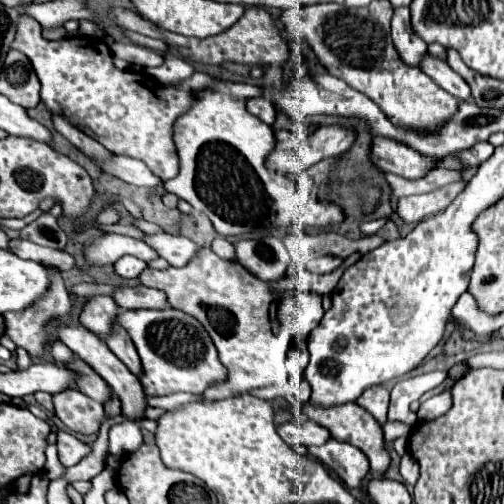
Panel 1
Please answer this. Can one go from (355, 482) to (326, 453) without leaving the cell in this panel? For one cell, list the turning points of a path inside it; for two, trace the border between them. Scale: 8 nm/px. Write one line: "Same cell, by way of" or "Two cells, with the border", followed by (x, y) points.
Same cell, by way of (346, 476), (333, 465)

